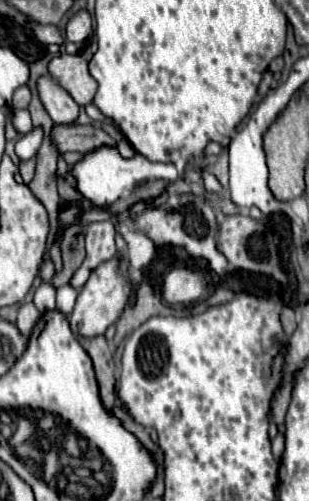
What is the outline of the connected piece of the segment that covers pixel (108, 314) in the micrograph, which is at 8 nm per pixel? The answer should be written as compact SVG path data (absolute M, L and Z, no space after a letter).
M115 255L115 257L111 257L109 261L99 263L99 265L91 271L87 283L81 287L81 293L79 293L79 297L77 297L75 309L73 309L71 319L69 319L71 329L73 329L75 333L83 335L83 337L103 335L105 329L121 317L121 313L123 313L123 309L125 309L125 305L127 305L129 293L131 293L129 277L127 277L125 273L121 273L121 261L119 261L119 257Z

